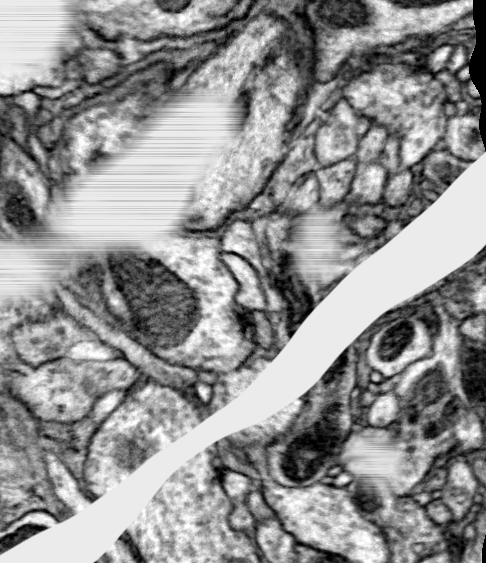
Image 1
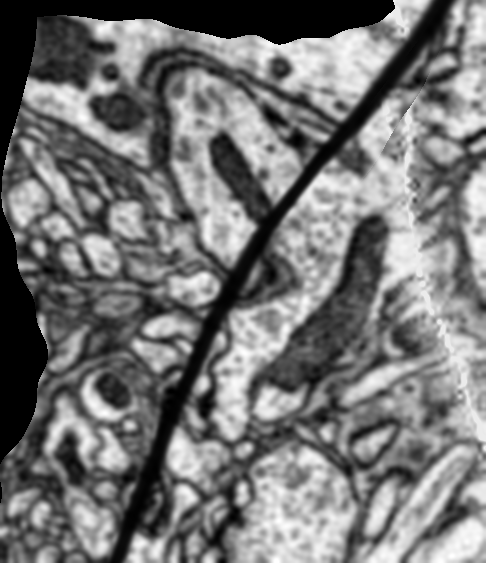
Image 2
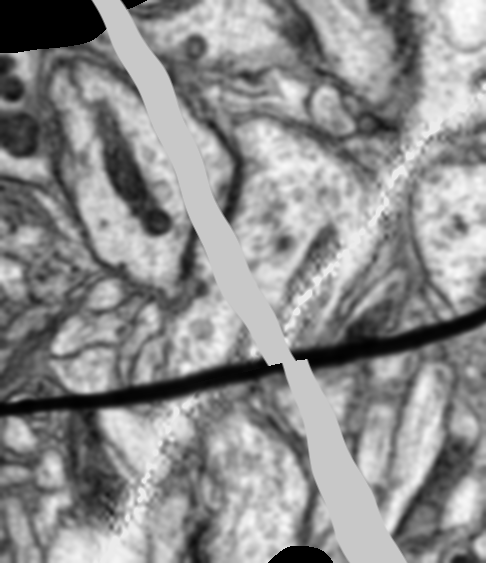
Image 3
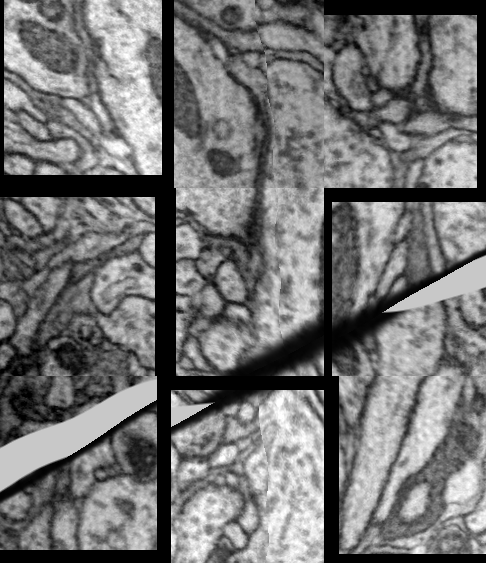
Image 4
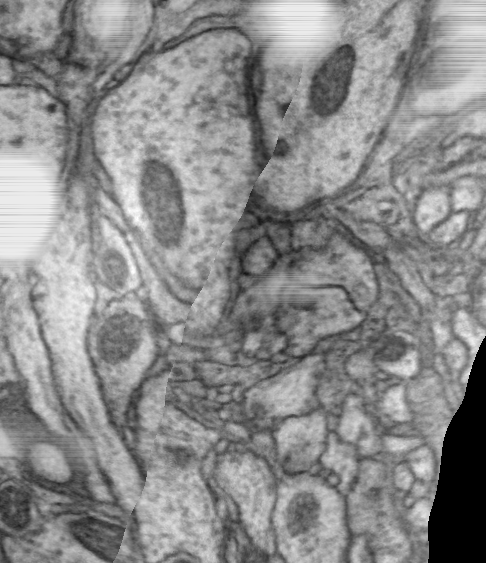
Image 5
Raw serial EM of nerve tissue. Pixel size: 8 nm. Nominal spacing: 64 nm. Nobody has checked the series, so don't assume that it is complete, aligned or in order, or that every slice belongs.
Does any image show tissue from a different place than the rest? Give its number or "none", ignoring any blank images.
none

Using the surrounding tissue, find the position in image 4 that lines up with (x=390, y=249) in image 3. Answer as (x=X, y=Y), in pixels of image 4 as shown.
(x=408, y=235)

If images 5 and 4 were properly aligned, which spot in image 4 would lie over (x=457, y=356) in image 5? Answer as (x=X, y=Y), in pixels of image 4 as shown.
(x=7, y=355)

